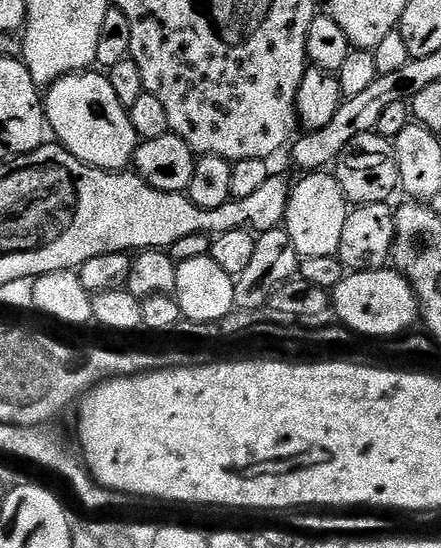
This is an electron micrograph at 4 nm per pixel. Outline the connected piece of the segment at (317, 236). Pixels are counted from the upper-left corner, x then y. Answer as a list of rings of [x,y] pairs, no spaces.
[[[309,171],[302,177],[305,178],[298,185],[292,186],[283,227],[289,233],[291,243],[301,257],[311,255],[336,257],[339,239],[343,235],[343,223],[347,223],[351,203],[345,198],[345,193],[332,172]]]

